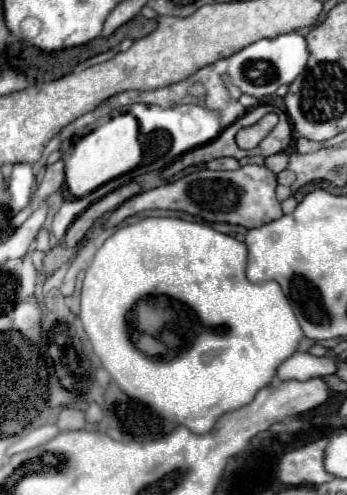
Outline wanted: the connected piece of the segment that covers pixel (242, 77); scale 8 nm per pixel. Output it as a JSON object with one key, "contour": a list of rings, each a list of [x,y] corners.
{"contour":[[[304,28],[293,31],[293,33],[277,35],[273,39],[259,39],[255,43],[247,45],[245,49],[237,51],[235,55],[231,55],[227,59],[229,61],[229,65],[227,65],[229,81],[235,87],[239,87],[245,95],[251,95],[255,99],[263,99],[263,97],[275,95],[275,91],[281,85],[289,85],[305,69],[307,57],[309,57],[307,41],[305,39],[312,28]]]}

